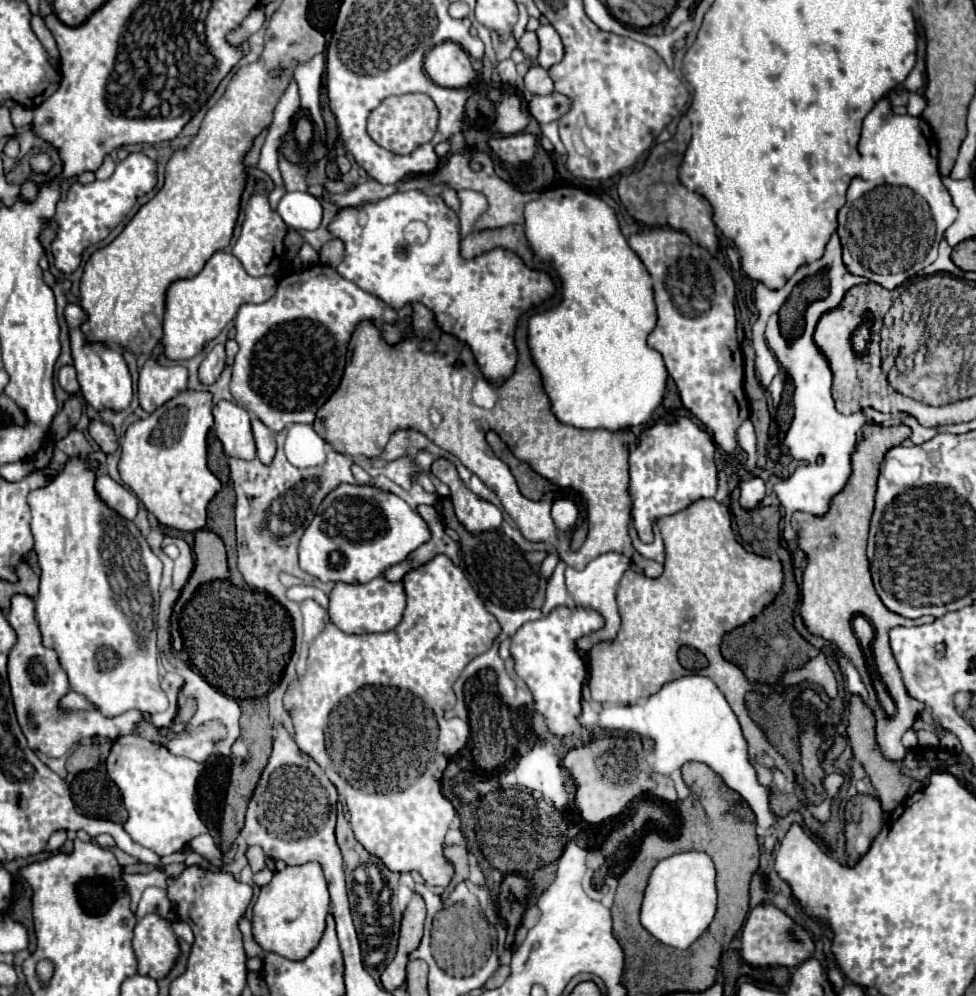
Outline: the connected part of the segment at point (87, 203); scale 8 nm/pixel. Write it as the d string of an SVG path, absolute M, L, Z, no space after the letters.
M130 153L124 161L118 163L114 175L106 181L78 183L74 181L68 193L58 201L56 213L50 221L56 223L56 239L52 241L54 265L62 273L74 273L80 265L82 251L96 243L97 239L105 239L112 227L116 227L128 211L134 207L138 195L142 191L152 191L156 185L156 163L144 153Z

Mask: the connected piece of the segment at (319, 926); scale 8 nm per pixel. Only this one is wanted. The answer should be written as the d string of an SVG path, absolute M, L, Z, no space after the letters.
M306 863L300 867L286 867L284 871L276 871L272 881L266 887L262 887L262 891L254 903L252 935L264 953L278 953L286 959L302 961L302 957L308 957L314 951L314 947L318 945L318 941L324 933L328 905L330 905L328 887L326 887L326 879L324 879L318 863Z

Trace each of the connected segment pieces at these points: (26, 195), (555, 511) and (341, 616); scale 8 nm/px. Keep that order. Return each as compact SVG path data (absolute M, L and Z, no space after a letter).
M26 181L26 183L22 183L20 185L20 197L24 199L24 201L34 201L36 199L36 195L38 195L38 183L34 183L34 181Z
M556 499L552 505L552 519L560 531L568 531L574 527L578 519L578 509L570 499Z
M372 579L366 585L346 585L336 583L330 593L330 605L328 615L330 621L344 633L382 633L394 629L404 613L406 607L406 595L402 583L388 583L386 579Z

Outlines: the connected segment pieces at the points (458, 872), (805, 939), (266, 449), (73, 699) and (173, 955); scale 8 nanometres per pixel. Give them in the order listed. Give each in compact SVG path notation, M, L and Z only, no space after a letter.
M454 845L454 847L444 847L444 857L452 863L452 867L454 867L454 877L452 877L450 885L444 889L444 893L440 895L442 901L448 899L448 893L454 891L454 887L456 887L458 883L462 883L464 879L468 879L468 859L466 859L466 855L468 855L468 851L466 851L464 847L458 847L458 845Z
M760 903L754 907L742 927L742 959L754 967L796 967L808 959L814 945L804 929L794 925L794 921L770 903Z
M252 415L252 431L254 431L254 439L256 439L256 451L258 451L258 459L264 465L270 465L270 461L274 459L276 453L276 441L274 441L274 433L258 419Z
M70 691L70 693L62 699L62 707L64 707L66 711L70 711L70 709L92 709L92 705L90 705L82 695L78 695L78 693L74 693L74 691Z
M156 913L140 919L134 927L134 953L140 975L166 977L180 957L180 945L170 921Z

